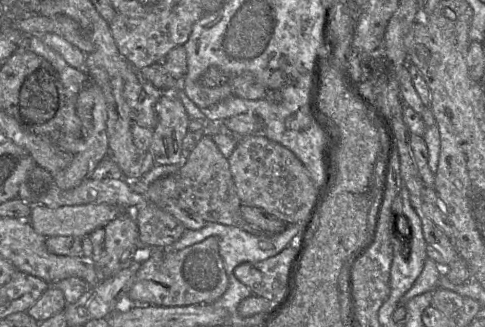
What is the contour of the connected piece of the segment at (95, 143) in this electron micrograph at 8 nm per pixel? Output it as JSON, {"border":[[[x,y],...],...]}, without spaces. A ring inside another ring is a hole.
{"border":[[[38,35],[29,36],[27,48],[49,61],[58,72],[61,83],[67,92],[77,97],[76,113],[81,121],[84,150],[74,154],[70,164],[65,169],[53,174],[56,185],[62,190],[69,190],[80,185],[83,180],[90,178],[97,164],[108,155],[107,104],[105,96],[102,89],[89,78],[85,69],[75,69],[68,65],[64,58],[43,43]]]}

